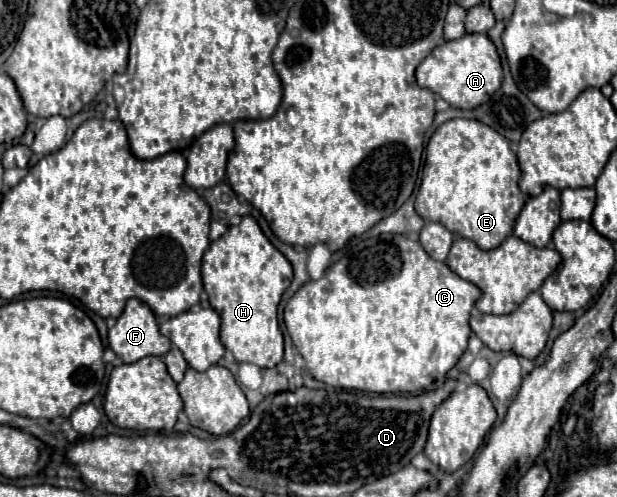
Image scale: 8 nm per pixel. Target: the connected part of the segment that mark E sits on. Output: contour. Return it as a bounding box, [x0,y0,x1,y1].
[416,119,526,249]

